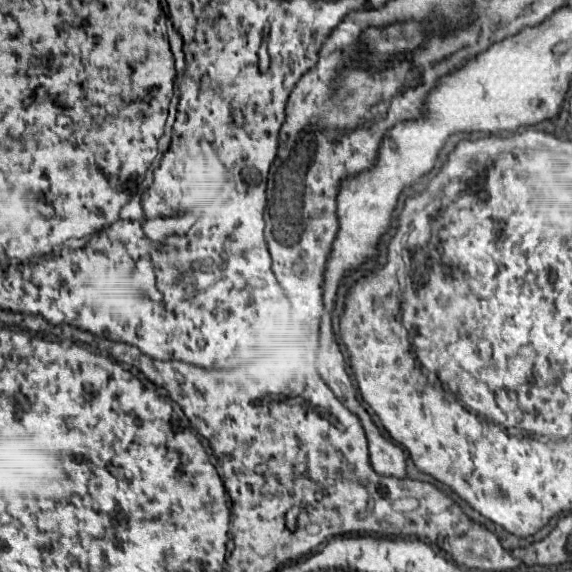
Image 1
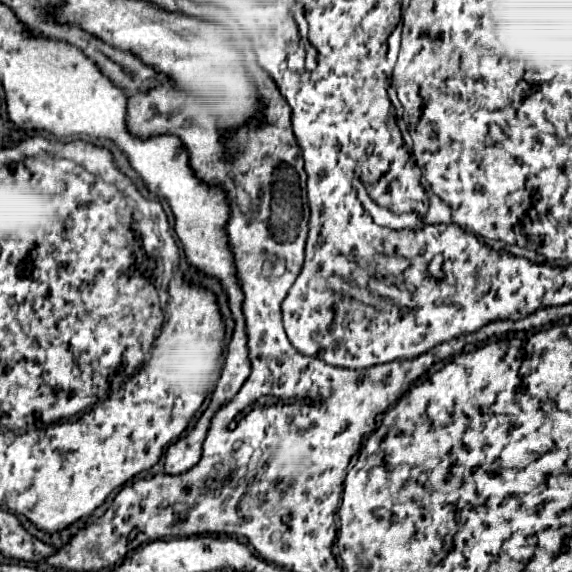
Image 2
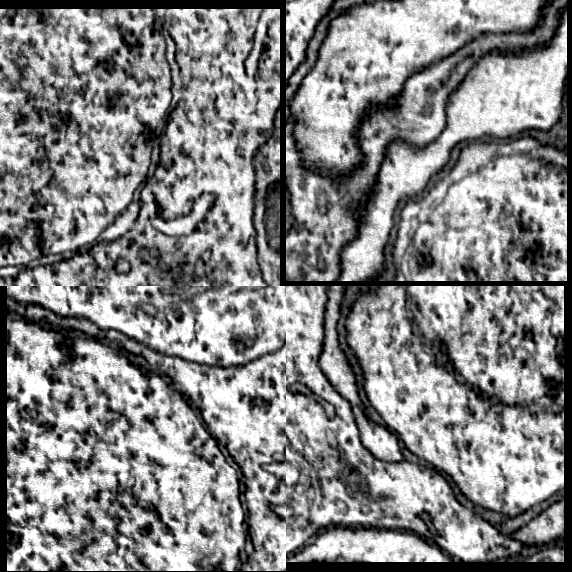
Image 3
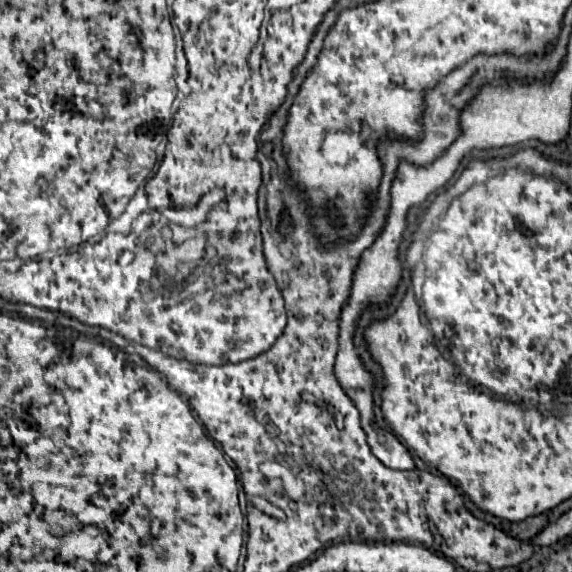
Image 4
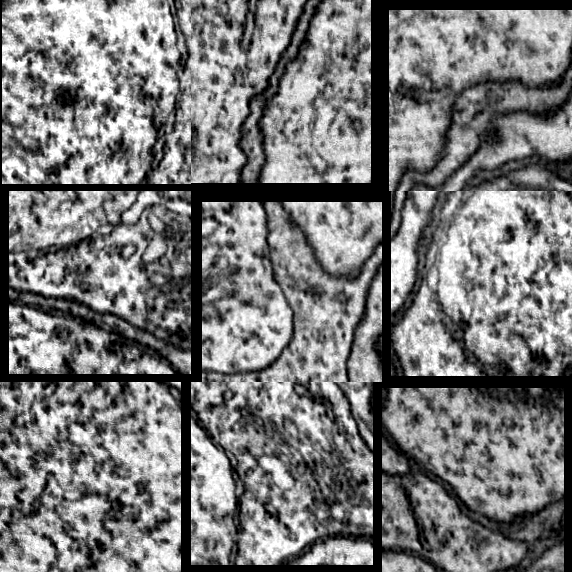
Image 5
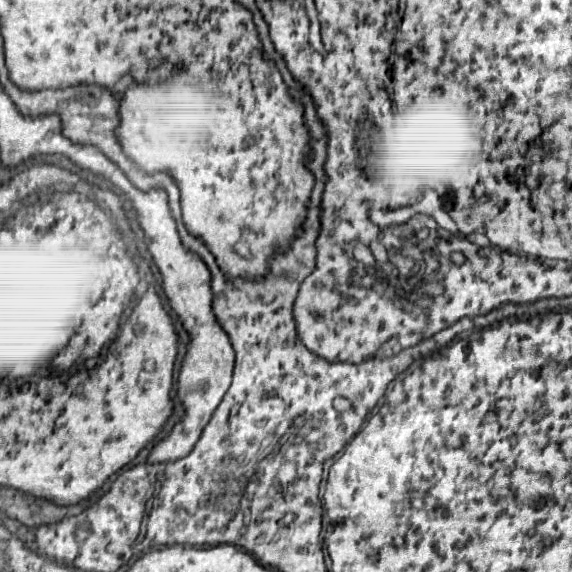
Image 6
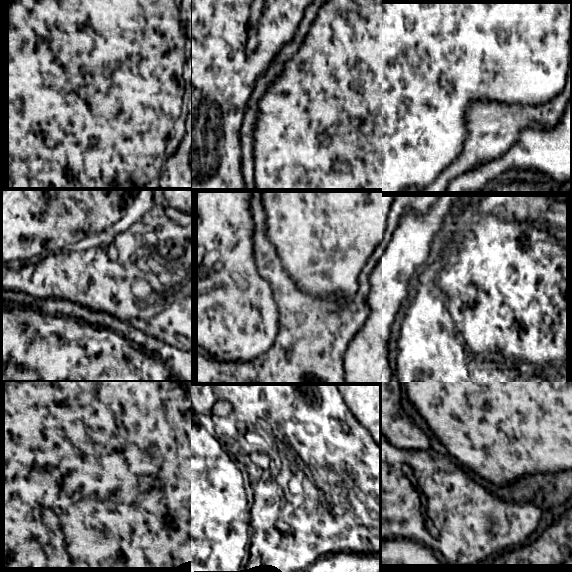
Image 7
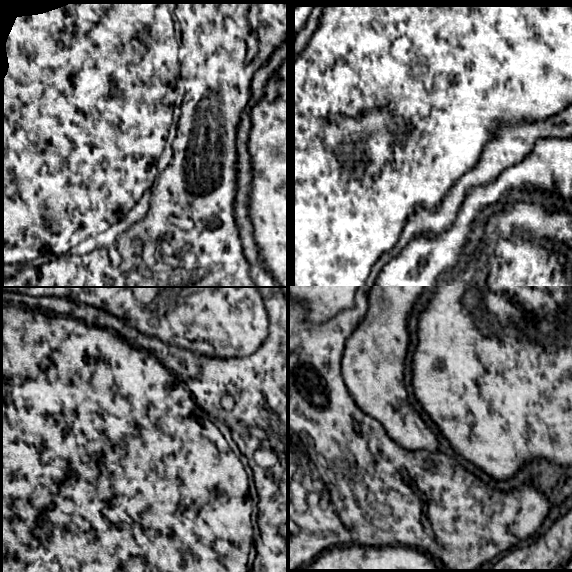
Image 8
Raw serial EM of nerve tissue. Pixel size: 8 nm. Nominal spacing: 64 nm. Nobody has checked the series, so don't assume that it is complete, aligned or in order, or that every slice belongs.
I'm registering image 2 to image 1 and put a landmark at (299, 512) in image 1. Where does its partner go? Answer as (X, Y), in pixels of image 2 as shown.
(272, 512)

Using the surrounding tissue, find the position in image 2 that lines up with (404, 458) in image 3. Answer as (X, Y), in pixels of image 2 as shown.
(159, 468)

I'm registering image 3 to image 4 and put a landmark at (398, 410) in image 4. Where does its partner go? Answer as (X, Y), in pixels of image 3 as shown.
(390, 400)

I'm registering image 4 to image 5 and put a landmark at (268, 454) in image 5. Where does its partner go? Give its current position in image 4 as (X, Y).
(277, 461)

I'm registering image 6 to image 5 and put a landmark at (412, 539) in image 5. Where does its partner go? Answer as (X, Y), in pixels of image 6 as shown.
(151, 533)

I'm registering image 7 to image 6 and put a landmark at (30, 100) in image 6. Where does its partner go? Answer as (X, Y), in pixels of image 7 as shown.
(539, 104)

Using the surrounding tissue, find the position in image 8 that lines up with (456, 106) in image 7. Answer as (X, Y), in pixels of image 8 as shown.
(467, 109)

